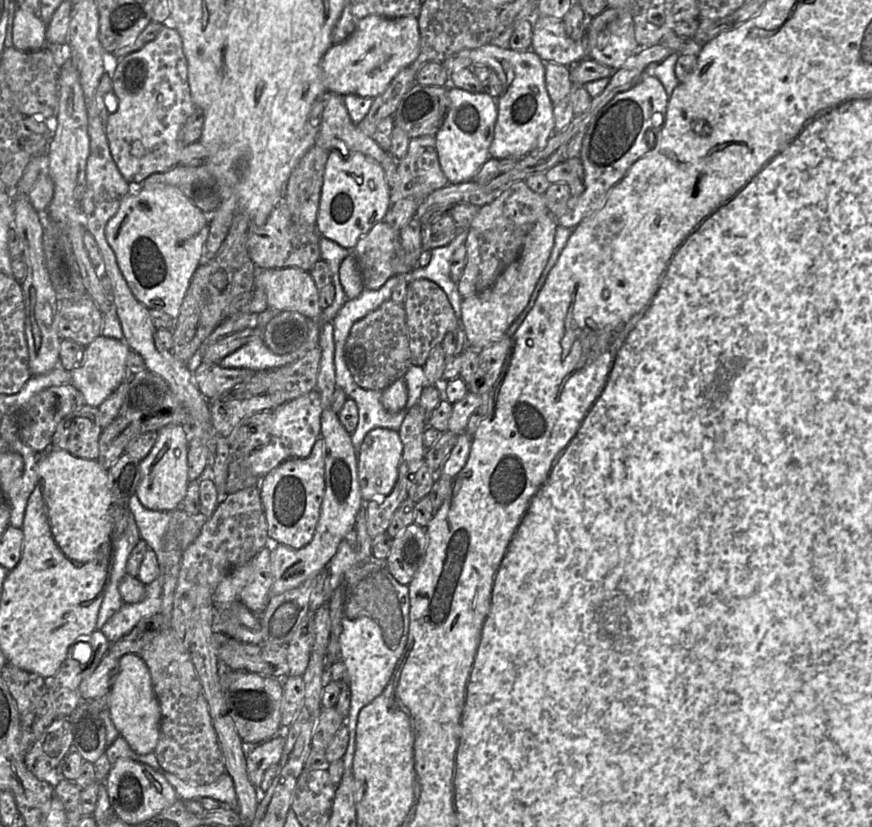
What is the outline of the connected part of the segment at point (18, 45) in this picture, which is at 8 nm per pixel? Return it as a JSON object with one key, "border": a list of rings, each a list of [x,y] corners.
{"border":[[[17,6],[13,22],[13,47],[22,51],[35,51],[46,45],[45,24],[38,14]]]}

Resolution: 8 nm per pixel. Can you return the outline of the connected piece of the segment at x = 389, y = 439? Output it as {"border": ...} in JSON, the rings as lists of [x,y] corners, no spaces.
{"border":[[[375,428],[365,436],[357,454],[358,480],[364,502],[391,493],[398,478],[402,451],[403,444],[397,431]]]}

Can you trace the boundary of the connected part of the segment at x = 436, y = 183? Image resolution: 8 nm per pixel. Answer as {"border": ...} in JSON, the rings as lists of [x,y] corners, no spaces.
{"border":[[[424,135],[411,138],[408,152],[398,164],[398,185],[391,189],[391,198],[384,221],[400,230],[417,213],[423,200],[432,192],[448,185],[448,179],[440,166],[436,136]]]}

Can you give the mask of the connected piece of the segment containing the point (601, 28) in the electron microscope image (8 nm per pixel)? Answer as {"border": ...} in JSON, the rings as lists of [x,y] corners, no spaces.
{"border":[[[607,7],[601,14],[592,18],[586,28],[588,58],[613,69],[620,69],[632,56],[645,49],[635,39],[635,24],[629,11]]]}

